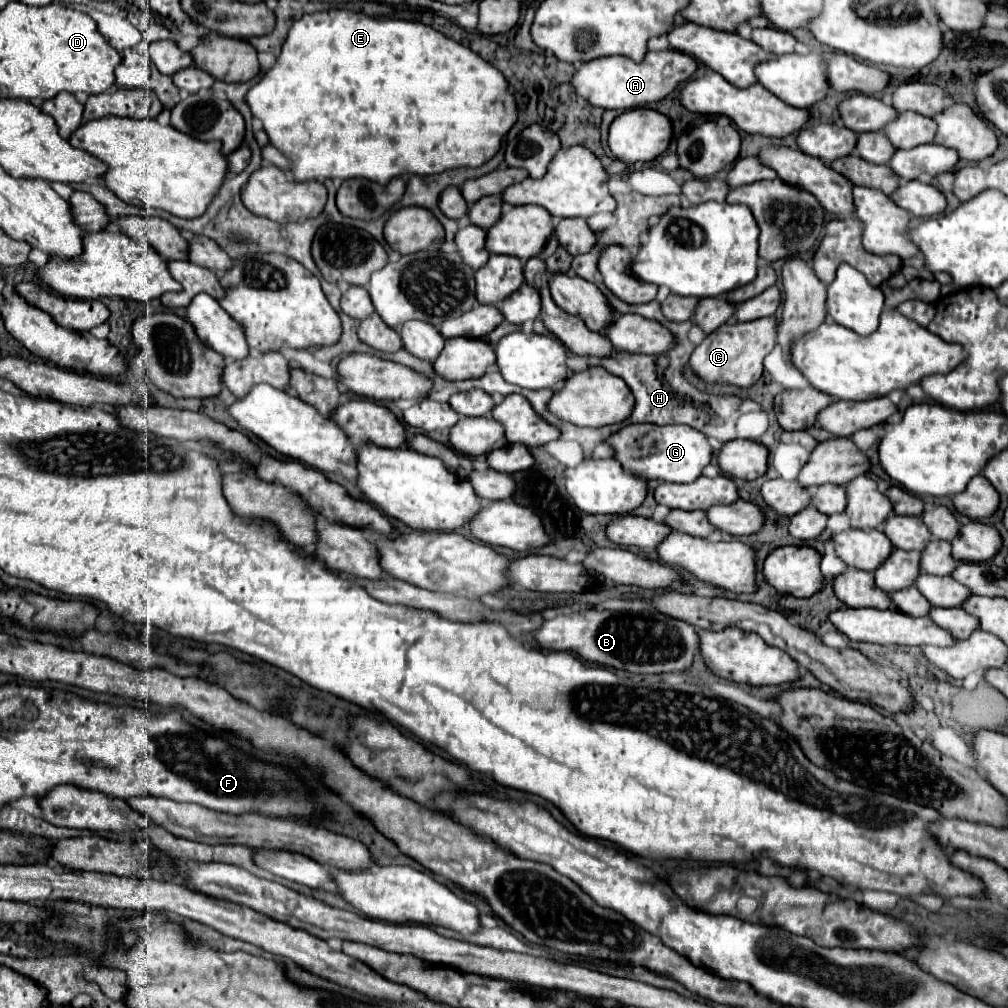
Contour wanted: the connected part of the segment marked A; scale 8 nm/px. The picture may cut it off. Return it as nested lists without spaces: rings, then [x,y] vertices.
[[[676,50],[646,52],[642,62],[634,62],[626,56],[604,56],[584,62],[570,78],[570,86],[574,88],[576,96],[582,96],[592,106],[604,110],[630,110],[662,100],[680,82],[688,80],[694,74],[694,70],[696,70],[694,58]]]

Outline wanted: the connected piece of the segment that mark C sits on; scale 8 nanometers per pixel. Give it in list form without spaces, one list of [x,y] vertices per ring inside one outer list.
[[[758,318],[752,322],[726,322],[712,334],[708,334],[702,344],[698,344],[688,360],[692,372],[712,384],[750,388],[762,376],[762,360],[772,352],[776,344],[776,320]]]

